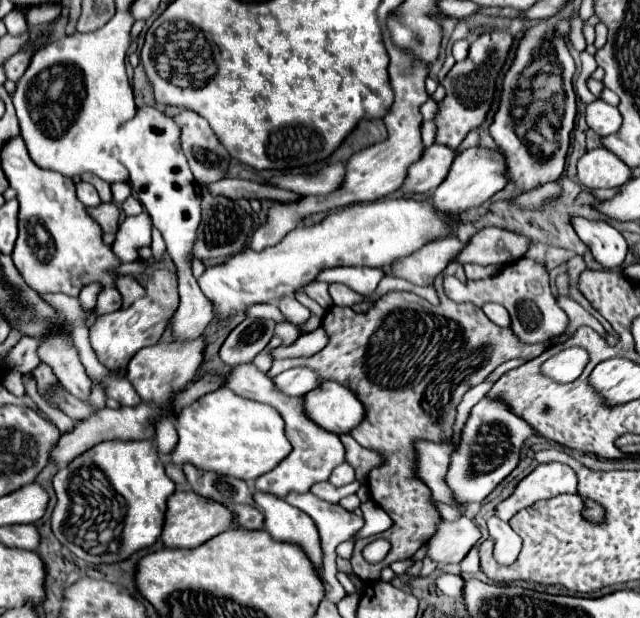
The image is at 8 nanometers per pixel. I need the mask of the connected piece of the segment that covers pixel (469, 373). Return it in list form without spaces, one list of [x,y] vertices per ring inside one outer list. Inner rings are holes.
[[[451,262],[435,278],[435,290],[441,298],[437,306],[413,292],[389,292],[363,314],[353,308],[331,306],[321,324],[329,336],[329,344],[311,358],[273,360],[273,368],[269,370],[269,378],[273,378],[289,368],[311,368],[317,372],[319,382],[335,380],[343,384],[353,390],[365,406],[363,422],[349,434],[361,446],[381,454],[383,464],[369,472],[367,486],[371,500],[393,520],[389,530],[371,538],[355,540],[355,552],[349,562],[353,572],[365,582],[377,580],[379,572],[391,562],[405,560],[417,552],[435,532],[439,520],[429,488],[413,472],[413,452],[409,444],[415,438],[433,442],[447,440],[455,420],[455,408],[471,386],[483,382],[499,364],[511,358],[531,360],[551,344],[567,340],[567,336],[559,336],[547,344],[521,344],[509,328],[493,324],[479,306],[471,302],[451,302],[443,292],[445,274],[457,276],[461,282],[467,280],[463,266]],[[375,538],[387,538],[391,550],[381,562],[367,564],[361,550]]]

